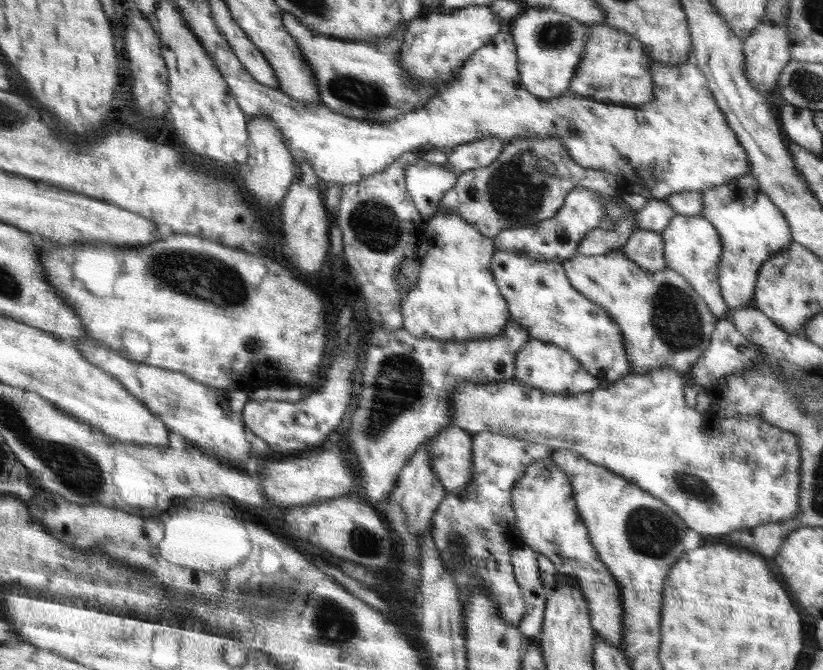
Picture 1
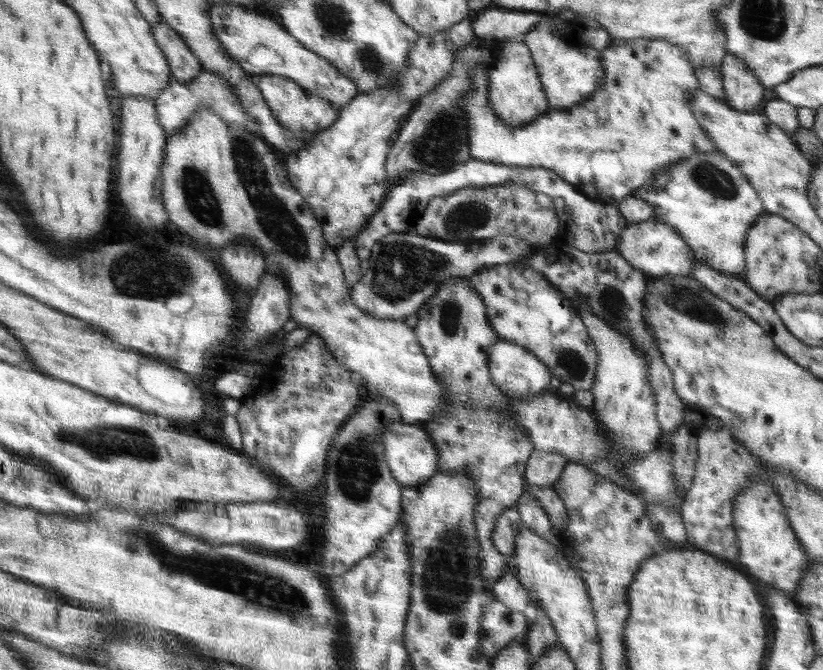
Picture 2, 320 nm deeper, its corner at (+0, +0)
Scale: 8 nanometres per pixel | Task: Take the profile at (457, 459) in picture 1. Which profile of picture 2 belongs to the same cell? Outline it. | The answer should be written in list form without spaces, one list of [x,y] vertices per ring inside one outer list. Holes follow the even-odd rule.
[[[404,421],[392,422],[390,426],[381,428],[381,444],[383,444],[383,452],[390,473],[401,486],[424,484],[424,482],[428,482],[428,478],[438,474],[440,456],[435,443],[431,441],[422,424],[408,424]]]

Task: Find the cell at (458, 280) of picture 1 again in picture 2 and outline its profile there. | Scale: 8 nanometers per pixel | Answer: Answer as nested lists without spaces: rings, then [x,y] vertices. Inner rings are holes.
[[[449,278],[441,283],[437,292],[432,295],[416,312],[418,321],[413,328],[424,354],[428,357],[431,371],[435,378],[443,384],[447,398],[451,400],[453,409],[444,413],[437,419],[422,422],[424,430],[427,430],[431,441],[435,443],[440,456],[438,473],[452,475],[456,471],[468,469],[470,479],[474,481],[474,487],[478,491],[478,502],[475,504],[473,522],[476,527],[476,537],[481,549],[479,550],[479,575],[487,586],[493,586],[507,570],[507,558],[496,550],[492,542],[492,532],[496,526],[499,514],[503,510],[516,506],[522,495],[525,482],[525,469],[528,458],[535,450],[530,437],[524,429],[519,429],[511,419],[511,410],[505,394],[492,382],[488,370],[488,355],[491,344],[499,340],[499,335],[491,327],[487,317],[487,308],[483,298],[473,290],[473,286],[466,278]]]

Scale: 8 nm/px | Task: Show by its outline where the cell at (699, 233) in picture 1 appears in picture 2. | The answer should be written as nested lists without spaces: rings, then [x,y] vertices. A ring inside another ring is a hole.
[[[657,219],[628,223],[626,228],[621,230],[621,237],[618,237],[613,249],[634,268],[654,277],[669,277],[670,275],[692,277],[692,263],[696,262],[694,251],[687,242],[684,242],[681,234],[678,234],[672,226]]]

